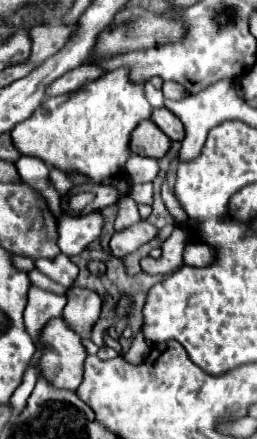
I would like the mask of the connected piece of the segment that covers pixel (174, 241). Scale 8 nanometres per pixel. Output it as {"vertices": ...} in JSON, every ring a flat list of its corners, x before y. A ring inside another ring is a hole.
{"vertices":[[177,226,170,237,162,242,162,258,154,260,154,258,144,258,140,264,144,268,146,274,170,274,176,268,180,268,183,264,183,250,187,243,188,234,186,231]]}

